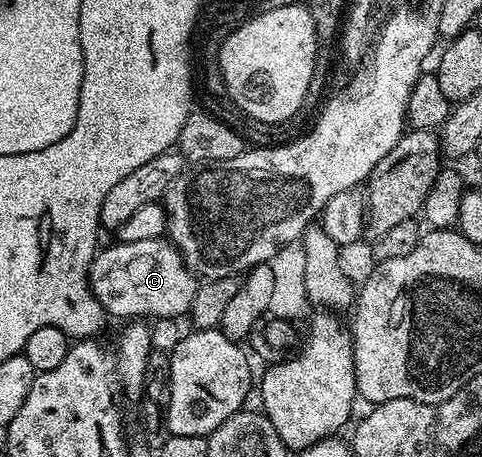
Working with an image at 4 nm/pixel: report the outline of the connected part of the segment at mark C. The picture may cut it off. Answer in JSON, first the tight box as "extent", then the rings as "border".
{"extent":[90,239,199,318],"border":[[[169,239],[141,240],[140,242],[114,242],[111,248],[103,247],[90,264],[90,289],[100,306],[111,317],[130,316],[126,318],[182,318],[192,306],[199,281],[190,268],[182,261],[178,249]]]}

